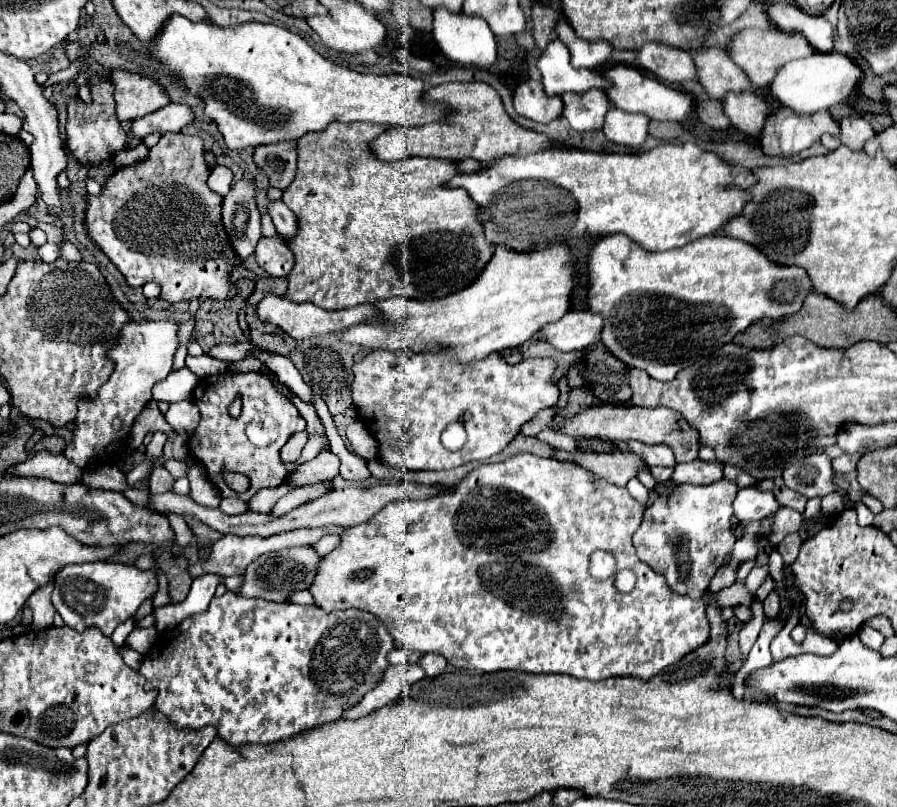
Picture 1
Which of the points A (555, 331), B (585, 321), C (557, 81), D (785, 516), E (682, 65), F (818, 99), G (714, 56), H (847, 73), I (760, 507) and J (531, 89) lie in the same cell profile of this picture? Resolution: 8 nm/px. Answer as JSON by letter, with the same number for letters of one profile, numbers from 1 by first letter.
{"A":1,"B":1,"C":2,"D":3,"E":4,"F":5,"G":6,"H":5,"I":7,"J":8}

